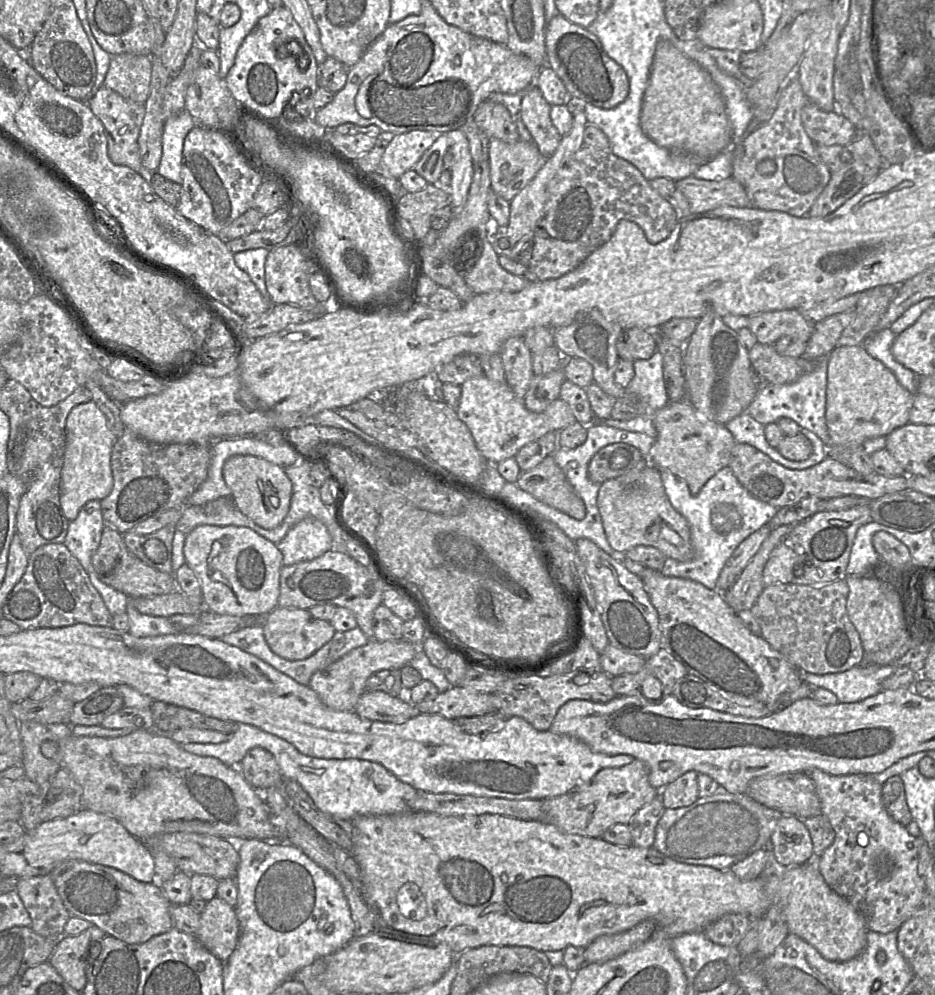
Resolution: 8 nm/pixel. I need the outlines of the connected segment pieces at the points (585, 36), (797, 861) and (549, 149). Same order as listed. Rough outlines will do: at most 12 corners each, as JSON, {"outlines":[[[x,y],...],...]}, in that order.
{"outlines":[[[556,15],[547,66],[573,99],[613,109],[625,70],[587,28]],[[781,814],[770,846],[783,867],[813,857],[802,819]],[[535,85],[521,103],[521,119],[545,158],[562,138],[551,105]]]}

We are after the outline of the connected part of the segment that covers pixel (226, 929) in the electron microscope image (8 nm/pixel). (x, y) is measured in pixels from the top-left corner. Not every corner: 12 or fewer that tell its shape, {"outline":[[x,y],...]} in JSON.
{"outline":[[208,901],[194,935],[226,962],[239,935],[235,907]]}

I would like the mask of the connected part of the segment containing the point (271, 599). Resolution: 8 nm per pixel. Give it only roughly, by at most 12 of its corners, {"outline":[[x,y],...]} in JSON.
{"outline":[[199,525],[183,554],[204,609],[278,606],[282,553],[250,528]]}

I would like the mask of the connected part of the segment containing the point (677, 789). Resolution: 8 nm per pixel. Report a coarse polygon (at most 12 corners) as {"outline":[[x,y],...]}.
{"outline":[[688,771],[659,792],[666,809],[699,798],[696,771]]}

